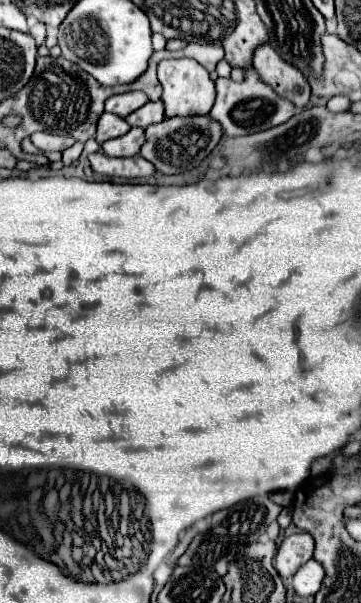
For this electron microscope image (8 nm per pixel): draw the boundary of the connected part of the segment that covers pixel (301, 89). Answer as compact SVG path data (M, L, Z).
M269 43L255 49L253 67L265 83L269 83L285 99L291 99L299 111L309 103L311 89L307 79L303 79L303 73L291 63L283 61Z

